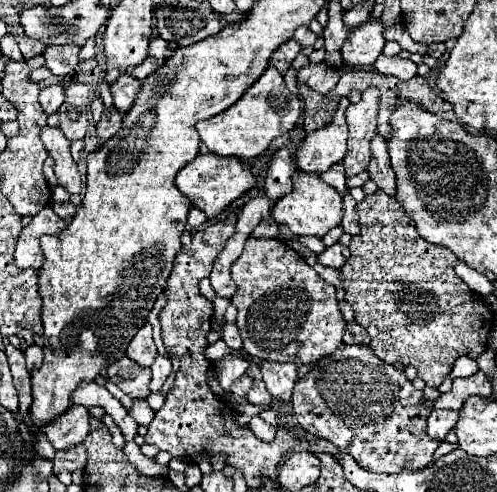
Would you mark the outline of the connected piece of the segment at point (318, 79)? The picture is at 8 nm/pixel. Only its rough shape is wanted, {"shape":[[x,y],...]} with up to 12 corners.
{"shape":[[325,61],[303,67],[297,75],[313,91],[327,95],[339,71]]}

